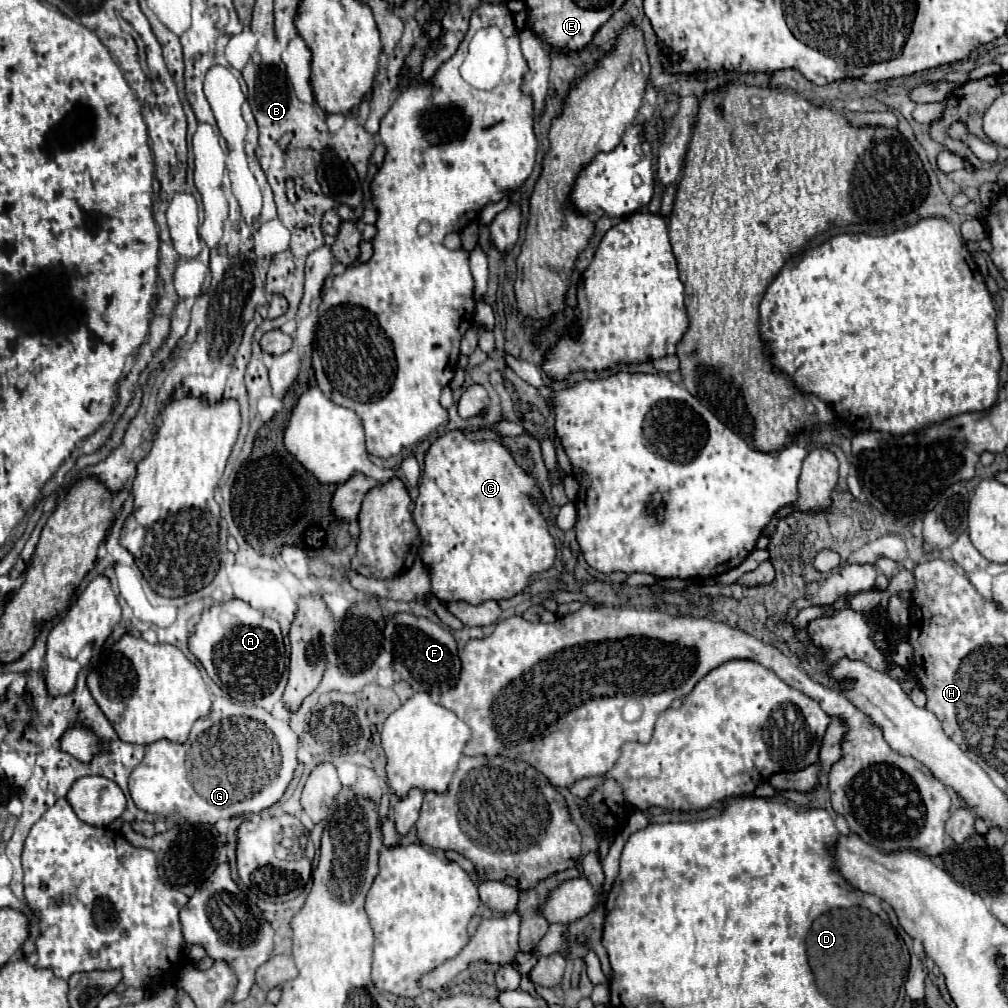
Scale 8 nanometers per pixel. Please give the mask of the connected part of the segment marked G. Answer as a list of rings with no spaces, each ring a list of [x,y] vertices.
[[[222,697],[212,699],[212,709],[206,717],[198,719],[190,731],[186,743],[172,743],[160,739],[146,747],[142,763],[132,771],[130,795],[136,807],[160,815],[160,817],[186,817],[196,823],[216,823],[218,819],[230,819],[242,813],[258,813],[274,805],[286,791],[296,761],[298,737],[290,729],[288,721],[276,719],[260,707],[248,707],[240,701],[228,701]]]

